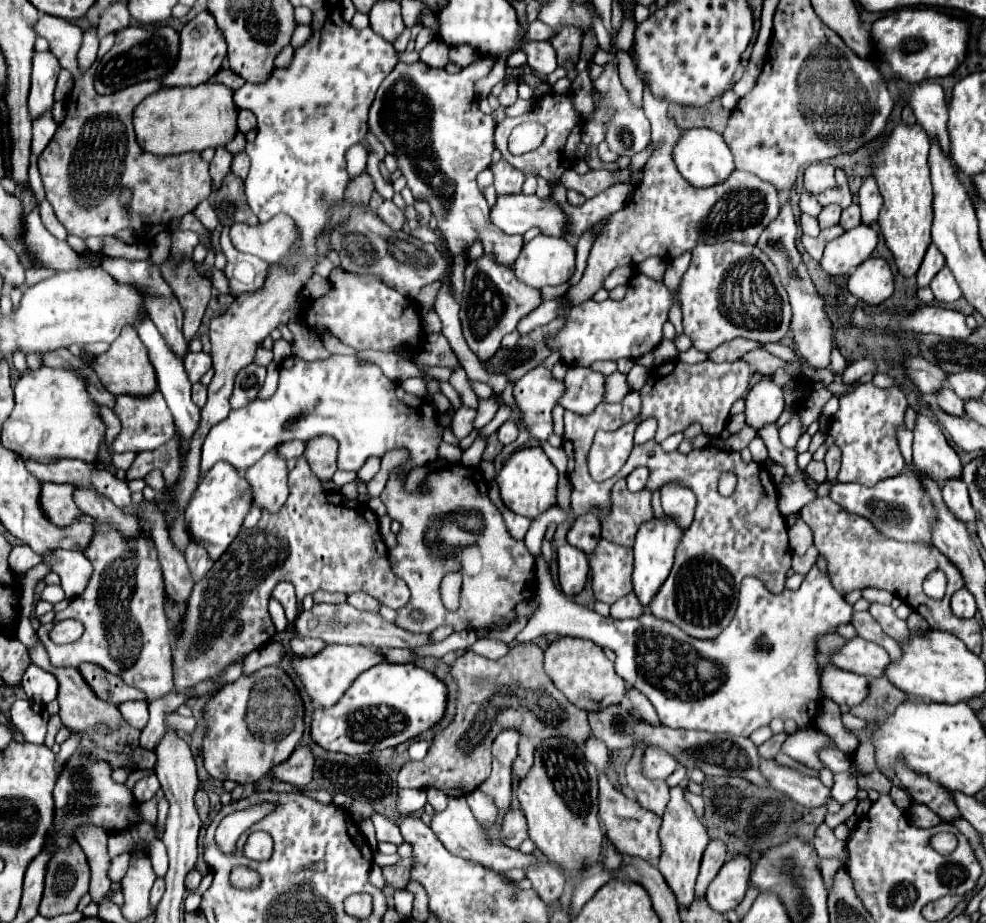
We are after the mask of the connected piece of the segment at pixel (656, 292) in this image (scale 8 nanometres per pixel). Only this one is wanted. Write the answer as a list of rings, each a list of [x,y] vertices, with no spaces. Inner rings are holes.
[[[636,273],[628,283],[628,293],[622,301],[606,299],[596,303],[588,299],[582,305],[576,305],[570,315],[566,315],[564,329],[550,345],[560,351],[562,361],[570,367],[588,367],[598,359],[640,359],[656,349],[662,340],[662,327],[668,320],[670,305],[672,293],[664,283]]]

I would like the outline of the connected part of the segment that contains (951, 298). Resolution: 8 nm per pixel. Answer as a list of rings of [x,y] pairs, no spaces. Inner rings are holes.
[[[944,267],[944,269],[932,279],[930,289],[932,289],[936,301],[942,303],[942,305],[954,303],[954,301],[958,301],[958,299],[962,297],[962,291],[960,291],[960,287],[958,287],[958,283],[956,283],[956,279],[954,279],[954,275],[950,273],[948,267]]]

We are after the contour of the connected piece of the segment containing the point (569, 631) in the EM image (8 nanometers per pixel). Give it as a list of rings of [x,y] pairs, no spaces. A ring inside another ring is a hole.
[[[540,557],[538,559],[538,573],[536,575],[542,575],[540,579],[540,587],[538,587],[538,595],[534,597],[534,601],[538,603],[538,609],[532,613],[532,617],[528,619],[526,627],[520,631],[520,635],[516,637],[516,641],[520,643],[530,643],[534,639],[538,639],[540,635],[570,635],[570,637],[580,637],[580,639],[590,639],[594,641],[596,645],[600,645],[602,649],[612,649],[616,653],[616,673],[626,681],[628,687],[634,687],[638,691],[642,691],[650,703],[654,705],[656,713],[658,713],[658,719],[662,725],[666,727],[672,727],[672,729],[702,729],[702,731],[710,731],[710,733],[734,733],[734,735],[744,735],[748,737],[752,731],[756,731],[758,727],[762,725],[768,725],[774,717],[780,717],[780,719],[794,719],[798,729],[816,729],[812,727],[814,719],[816,719],[816,713],[818,713],[818,663],[816,663],[816,645],[814,645],[814,639],[816,635],[824,635],[824,633],[832,633],[836,629],[836,625],[840,623],[848,623],[850,617],[852,617],[852,605],[834,589],[834,585],[830,585],[830,575],[828,573],[822,573],[816,565],[812,565],[812,569],[808,571],[806,579],[802,581],[800,589],[798,591],[788,591],[784,589],[780,595],[774,595],[770,593],[756,577],[746,577],[742,581],[742,589],[740,589],[740,605],[736,609],[736,615],[732,617],[730,625],[718,635],[718,639],[710,639],[710,641],[700,641],[700,639],[692,639],[688,637],[686,633],[682,633],[676,625],[668,623],[668,621],[662,621],[658,617],[654,617],[650,611],[644,613],[644,621],[642,619],[624,619],[624,621],[618,621],[618,619],[612,619],[612,617],[602,617],[598,615],[596,611],[584,607],[584,605],[578,605],[574,601],[570,601],[562,591],[558,591],[550,579],[550,571],[544,563],[544,559]]]

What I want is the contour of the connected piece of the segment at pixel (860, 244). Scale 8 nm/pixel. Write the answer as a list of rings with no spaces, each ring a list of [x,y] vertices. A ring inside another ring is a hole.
[[[858,225],[826,245],[820,265],[828,275],[848,275],[872,255],[876,243],[878,233],[868,225]]]

